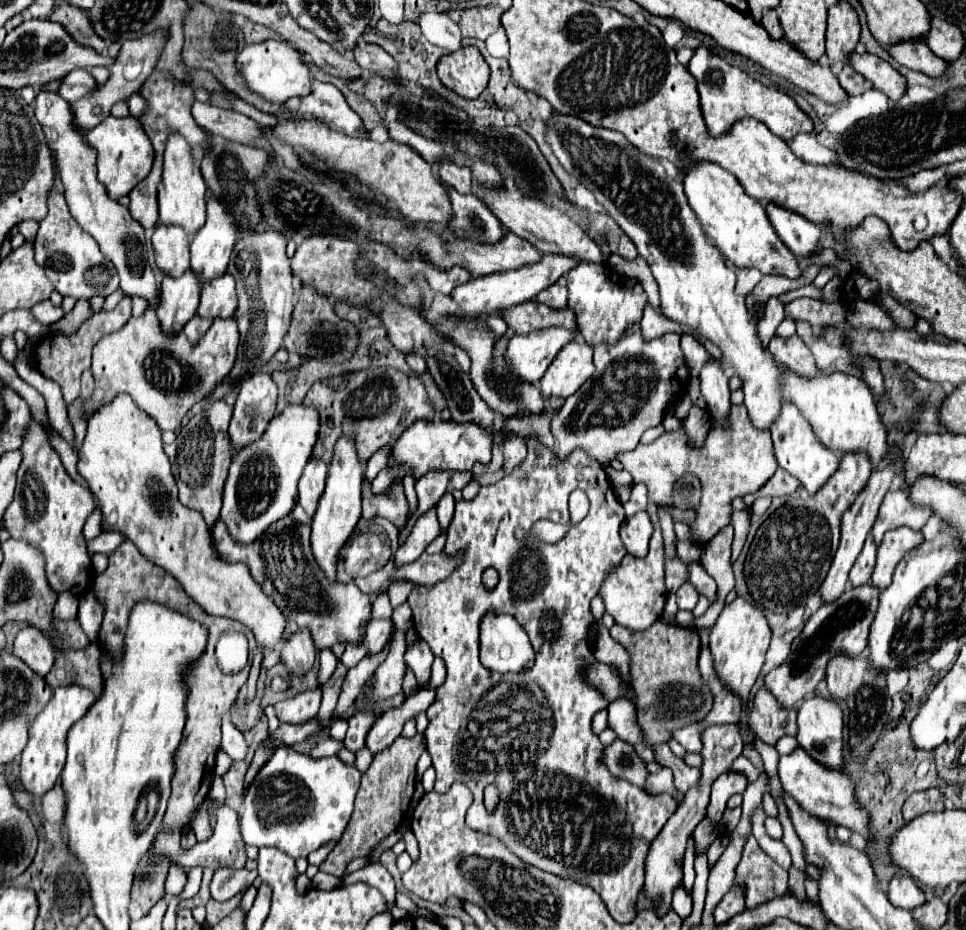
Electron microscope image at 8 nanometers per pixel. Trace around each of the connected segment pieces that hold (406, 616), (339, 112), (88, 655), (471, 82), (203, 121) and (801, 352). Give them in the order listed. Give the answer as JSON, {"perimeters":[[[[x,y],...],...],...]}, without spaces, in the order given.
{"perimeters":[[[[407,602],[394,609],[392,620],[398,630],[406,631],[412,627],[412,611]]],[[[313,80],[313,94],[305,98],[291,98],[291,102],[285,102],[283,106],[297,114],[301,112],[305,116],[315,116],[343,134],[351,134],[355,130],[363,132],[361,118],[349,108],[347,100],[333,84]]],[[[91,644],[83,650],[67,650],[55,656],[55,666],[45,676],[51,688],[79,684],[89,688],[95,696],[103,690],[103,678],[99,670],[99,646]]],[[[461,48],[437,62],[441,84],[461,98],[477,98],[489,82],[489,66],[477,48]]],[[[195,102],[191,114],[193,114],[197,126],[201,126],[205,132],[223,136],[233,142],[251,144],[255,138],[263,136],[261,130],[257,130],[257,124],[251,118],[247,118],[245,114],[215,108],[209,102]]],[[[773,338],[769,342],[769,350],[779,366],[785,366],[787,370],[795,372],[801,378],[813,378],[817,376],[817,366],[811,350],[803,344],[801,338]]]]}

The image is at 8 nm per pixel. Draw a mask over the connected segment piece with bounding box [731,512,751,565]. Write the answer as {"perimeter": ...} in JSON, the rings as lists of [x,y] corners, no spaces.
{"perimeter":[[[733,512],[731,516],[731,524],[735,528],[735,540],[733,540],[733,548],[731,548],[731,564],[733,565],[743,548],[747,530],[749,530],[749,522],[751,522],[751,514],[749,512]]]}

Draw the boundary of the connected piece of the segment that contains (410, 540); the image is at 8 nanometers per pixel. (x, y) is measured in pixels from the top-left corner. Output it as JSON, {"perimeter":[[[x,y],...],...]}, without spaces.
{"perimeter":[[[431,508],[427,514],[423,514],[415,526],[411,528],[411,534],[407,536],[407,540],[399,546],[397,554],[395,554],[395,564],[403,566],[409,562],[415,562],[423,550],[441,534],[439,522],[437,522],[437,514],[435,508]]]}

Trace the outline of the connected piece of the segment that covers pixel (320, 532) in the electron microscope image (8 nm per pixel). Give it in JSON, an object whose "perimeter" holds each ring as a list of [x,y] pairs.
{"perimeter":[[[341,436],[335,444],[333,460],[327,472],[327,486],[319,500],[317,512],[313,516],[313,532],[311,532],[311,548],[315,560],[319,562],[321,570],[329,580],[335,580],[335,564],[337,554],[343,548],[345,540],[351,536],[357,520],[361,518],[361,484],[365,478],[365,470],[359,462],[355,440],[349,436]]]}

